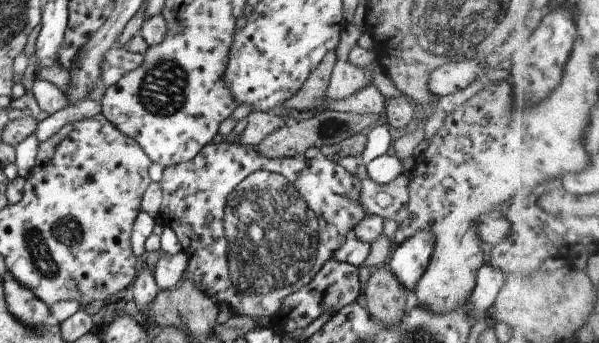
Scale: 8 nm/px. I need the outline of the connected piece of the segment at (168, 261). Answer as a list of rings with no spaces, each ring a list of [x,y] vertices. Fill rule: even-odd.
[[[184,251],[176,255],[162,255],[154,266],[153,278],[156,285],[161,291],[175,289],[183,280],[188,264],[189,256]]]

